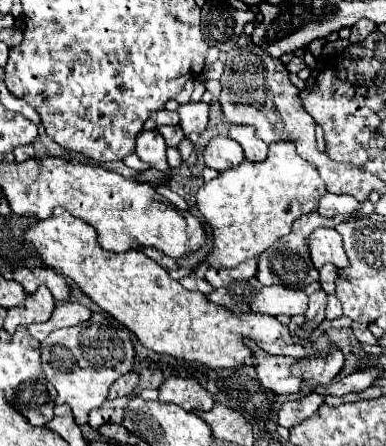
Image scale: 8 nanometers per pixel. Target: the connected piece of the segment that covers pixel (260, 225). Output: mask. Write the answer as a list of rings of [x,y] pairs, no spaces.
[[[293,140],[273,142],[265,162],[243,160],[237,168],[221,172],[197,192],[197,208],[213,232],[213,248],[207,262],[233,268],[247,258],[259,256],[277,238],[287,236],[297,218],[315,212],[325,192],[327,188],[317,168],[297,154]]]

